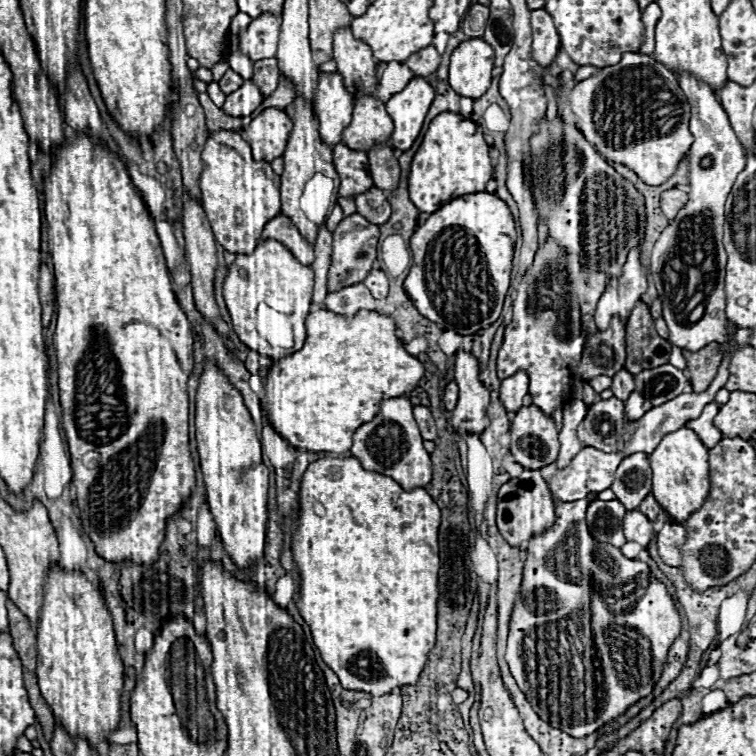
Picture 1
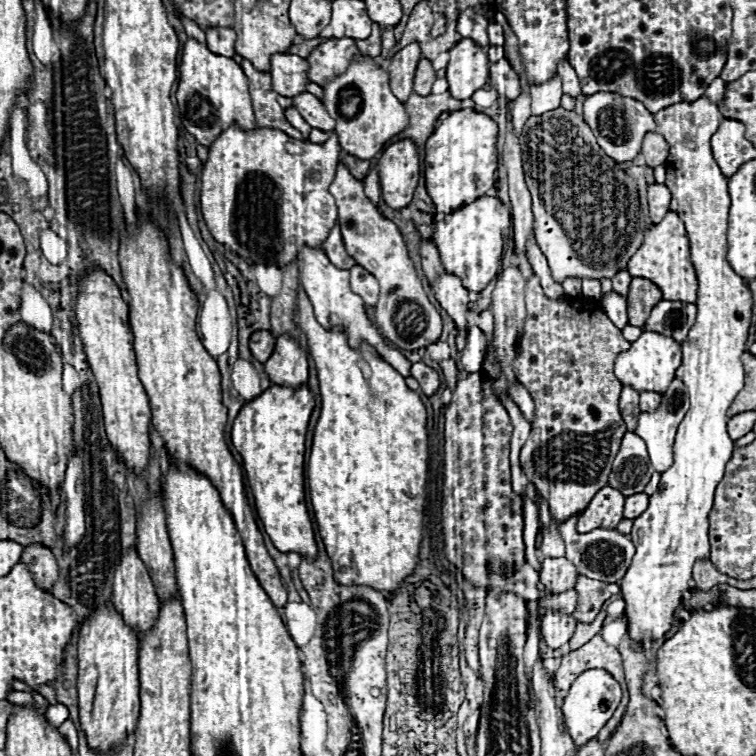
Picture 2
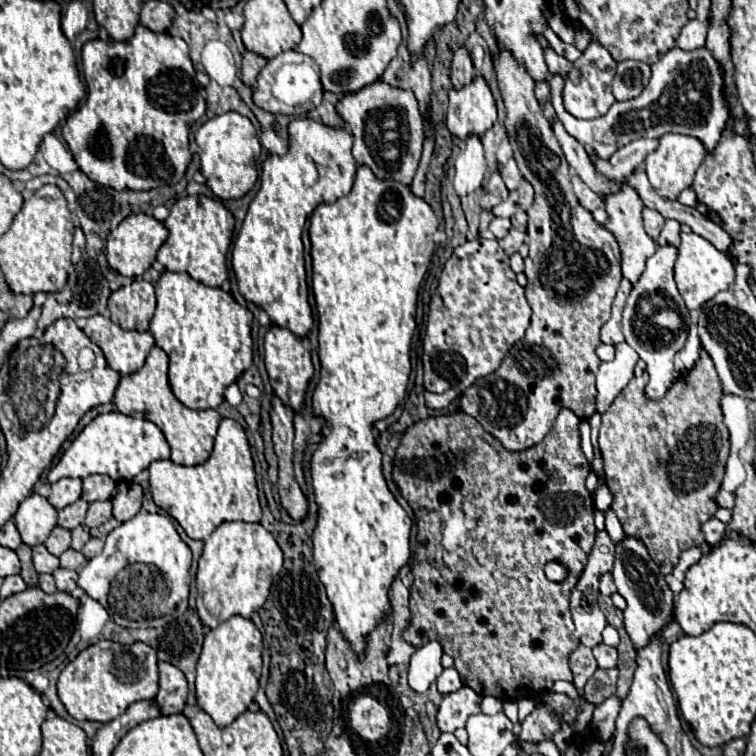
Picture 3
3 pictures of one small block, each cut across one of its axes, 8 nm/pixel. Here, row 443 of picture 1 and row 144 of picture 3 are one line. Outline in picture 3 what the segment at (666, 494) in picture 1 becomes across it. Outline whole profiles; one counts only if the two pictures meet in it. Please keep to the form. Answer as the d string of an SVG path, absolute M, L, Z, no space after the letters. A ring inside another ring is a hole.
M664 134L660 138L660 146L652 154L646 156L644 170L648 174L648 180L650 180L652 188L662 198L676 200L682 190L692 186L694 174L696 174L698 166L704 162L704 158L706 158L706 148L702 146L702 142L698 142L698 138L684 136L684 134Z

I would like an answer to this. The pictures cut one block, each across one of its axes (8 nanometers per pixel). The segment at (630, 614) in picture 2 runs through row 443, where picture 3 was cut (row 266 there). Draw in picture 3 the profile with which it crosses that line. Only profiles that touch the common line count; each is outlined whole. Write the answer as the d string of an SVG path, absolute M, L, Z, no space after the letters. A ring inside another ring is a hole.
M682 232L680 236L682 236L682 242L678 246L678 260L674 266L676 286L682 294L688 310L696 310L702 304L706 304L710 298L714 298L718 292L728 290L728 286L734 282L734 264L726 258L726 254L716 250L702 236L698 236L694 232L690 232L690 234Z

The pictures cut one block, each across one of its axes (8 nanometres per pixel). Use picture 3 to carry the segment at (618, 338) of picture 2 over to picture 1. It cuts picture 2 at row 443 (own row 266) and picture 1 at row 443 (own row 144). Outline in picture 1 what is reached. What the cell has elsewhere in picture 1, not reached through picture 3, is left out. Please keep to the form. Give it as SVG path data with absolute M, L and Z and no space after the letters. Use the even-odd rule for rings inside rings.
M522 406L512 424L512 456L530 470L552 464L558 458L558 428L538 406Z

